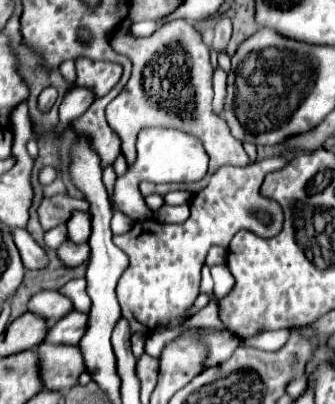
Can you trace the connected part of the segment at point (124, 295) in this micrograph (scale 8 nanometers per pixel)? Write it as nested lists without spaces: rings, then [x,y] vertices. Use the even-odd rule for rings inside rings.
[[[272,157],[272,159],[262,159],[262,161],[254,161],[248,167],[232,167],[232,165],[224,165],[220,167],[210,183],[194,195],[192,199],[192,215],[180,223],[180,225],[164,225],[158,223],[156,219],[148,219],[148,221],[138,221],[132,231],[124,233],[124,235],[114,235],[112,241],[116,243],[116,247],[120,247],[128,259],[128,271],[124,271],[124,275],[120,277],[116,286],[116,295],[121,307],[122,317],[128,319],[132,323],[132,331],[134,333],[150,333],[154,331],[158,325],[164,325],[168,321],[176,321],[176,325],[182,323],[182,315],[184,311],[194,303],[194,299],[198,297],[198,287],[200,287],[200,269],[204,265],[206,253],[212,245],[222,245],[228,247],[230,239],[240,231],[252,231],[258,237],[274,237],[282,231],[282,221],[284,221],[284,213],[282,207],[274,201],[274,199],[266,199],[260,195],[260,185],[266,177],[268,171],[278,171],[282,167],[288,165],[286,157]],[[254,211],[266,211],[272,215],[272,223],[270,225],[262,225],[256,217]]]

